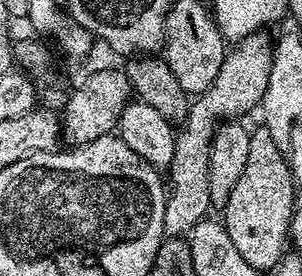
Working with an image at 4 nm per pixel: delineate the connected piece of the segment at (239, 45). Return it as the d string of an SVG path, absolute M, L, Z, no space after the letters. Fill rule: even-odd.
M257 33L248 35L235 44L236 52L225 54L222 69L218 69L218 77L211 87L191 100L191 107L185 121L176 131L176 148L174 157L166 169L166 194L164 197L164 233L168 237L184 237L192 232L194 227L202 222L209 214L212 202L210 201L210 145L216 128L225 121L236 121L247 111L254 112L261 106L263 94L266 92L267 81L270 78L270 69L273 53L273 40L267 39L267 34Z

